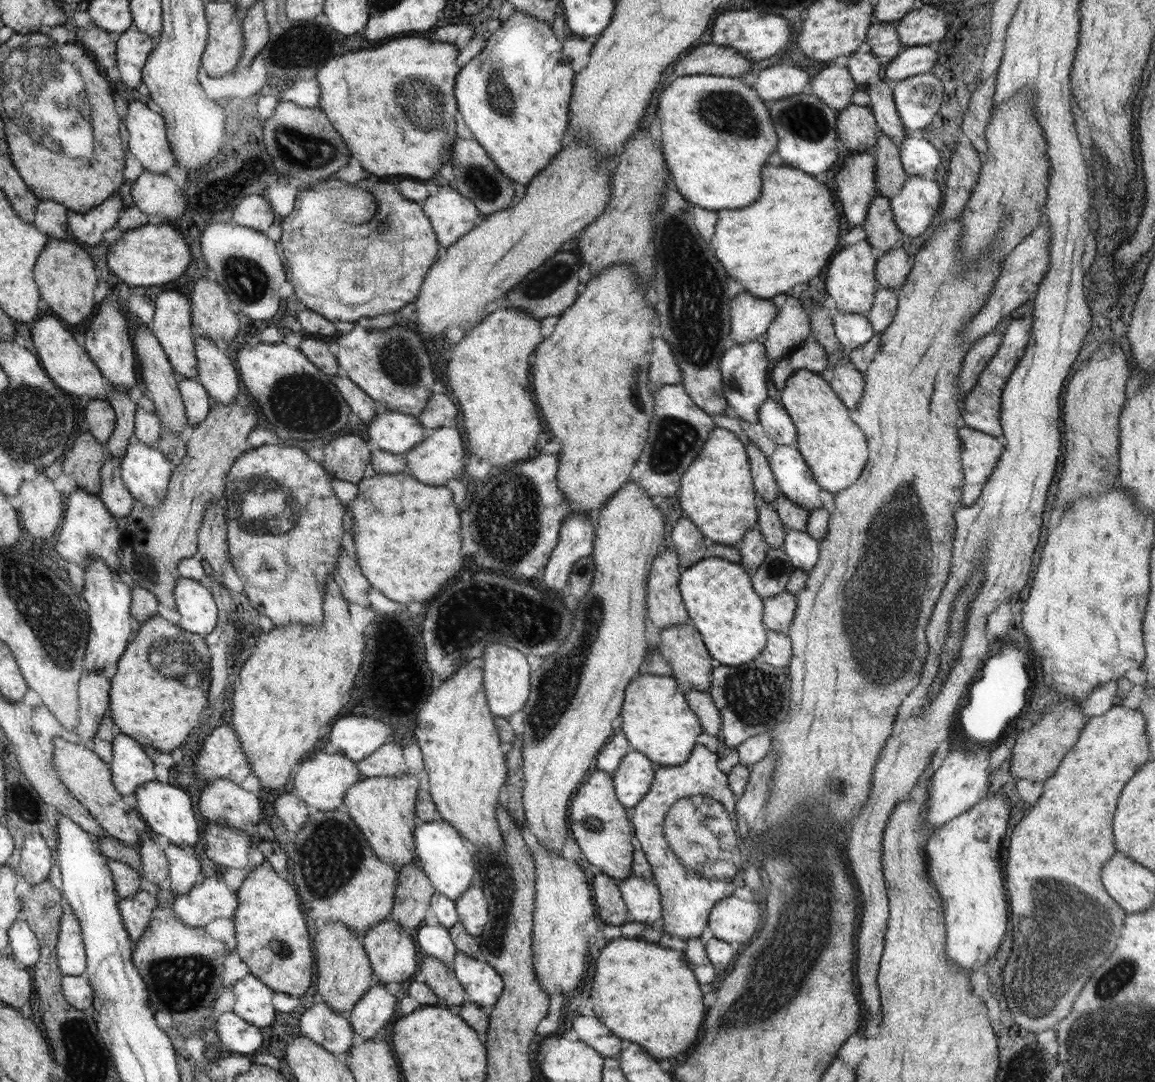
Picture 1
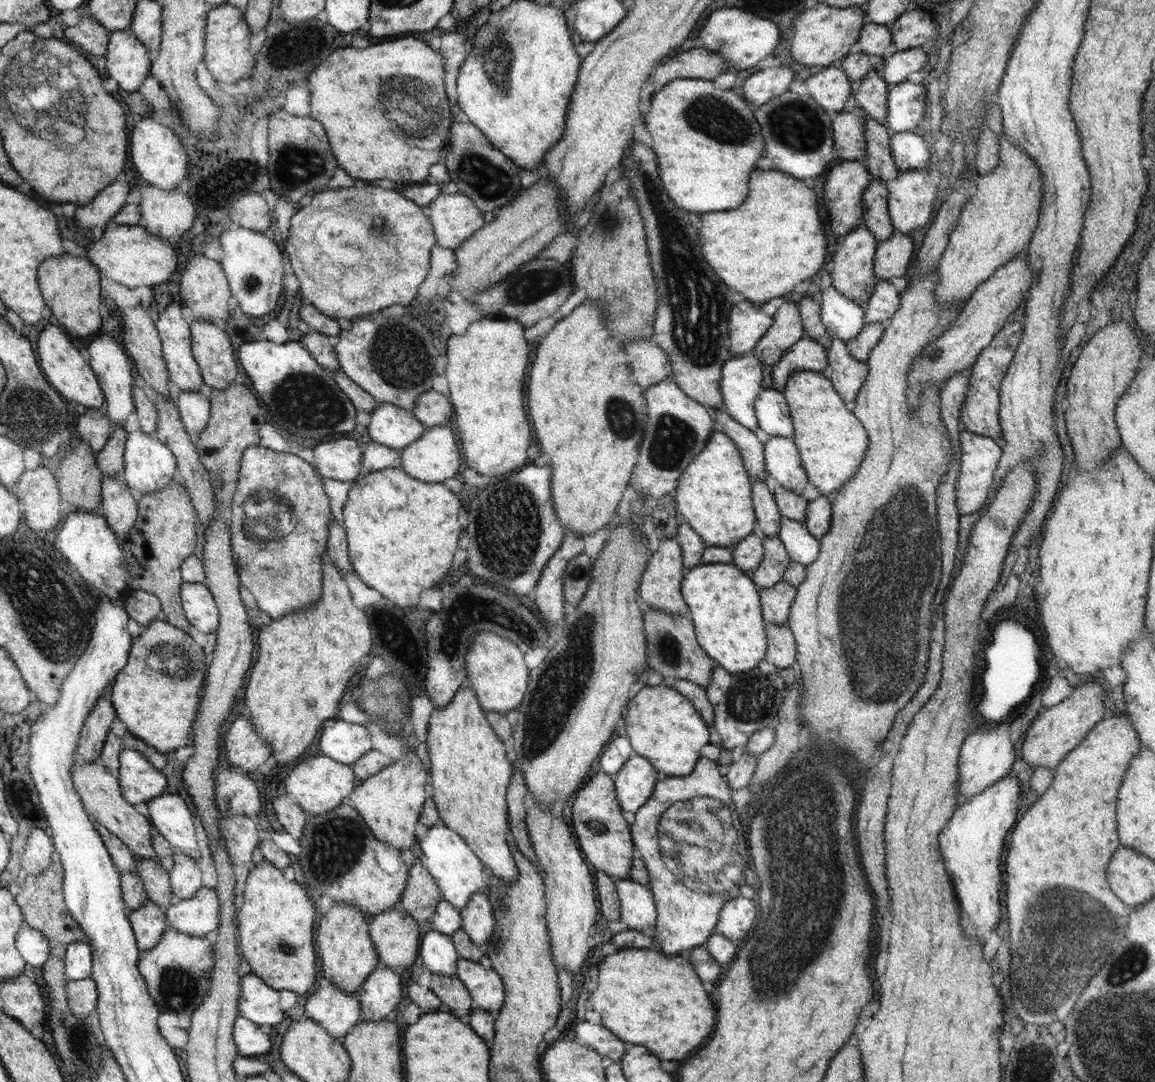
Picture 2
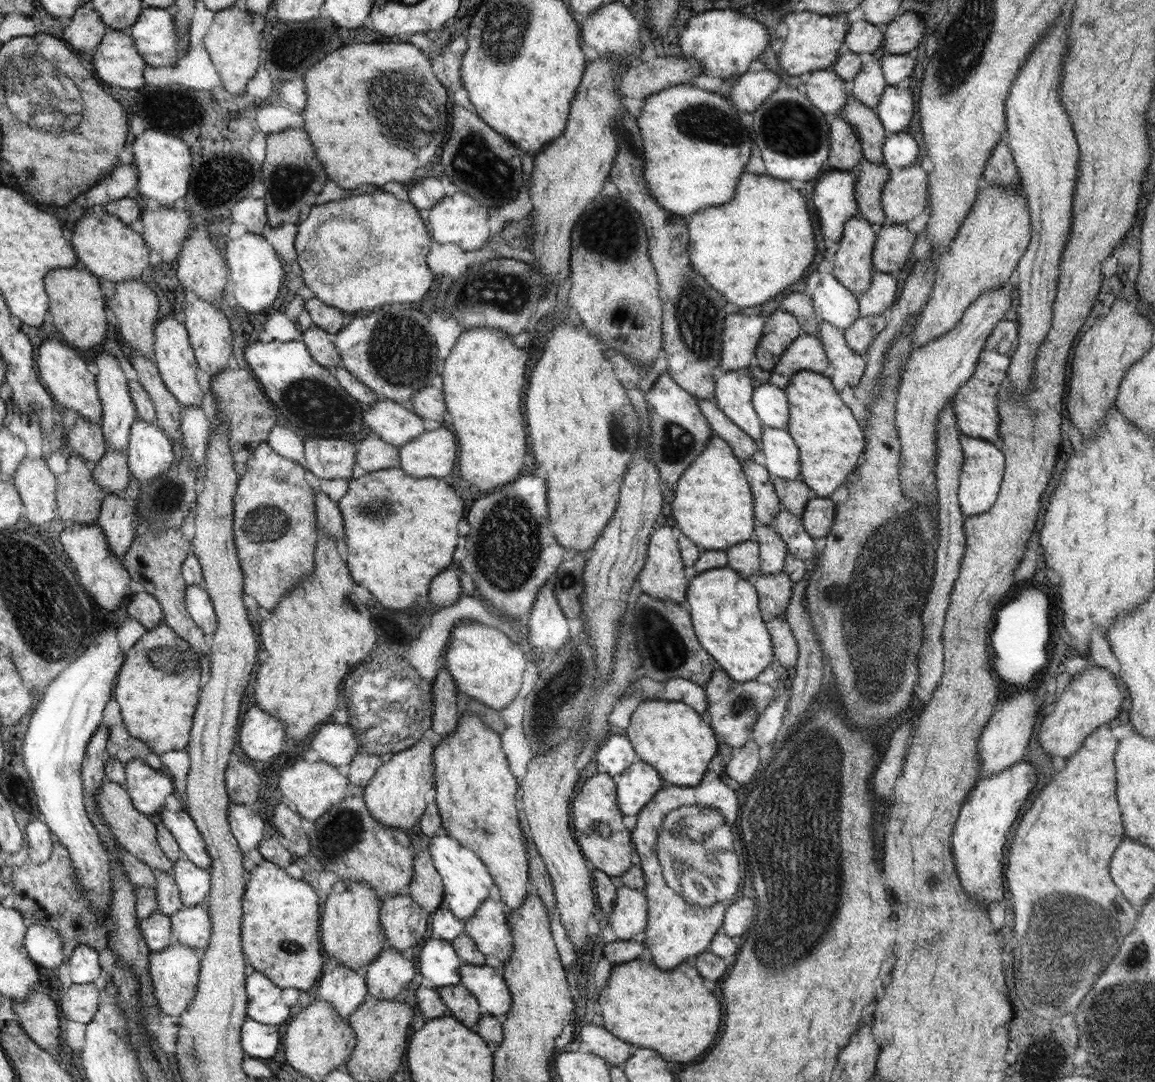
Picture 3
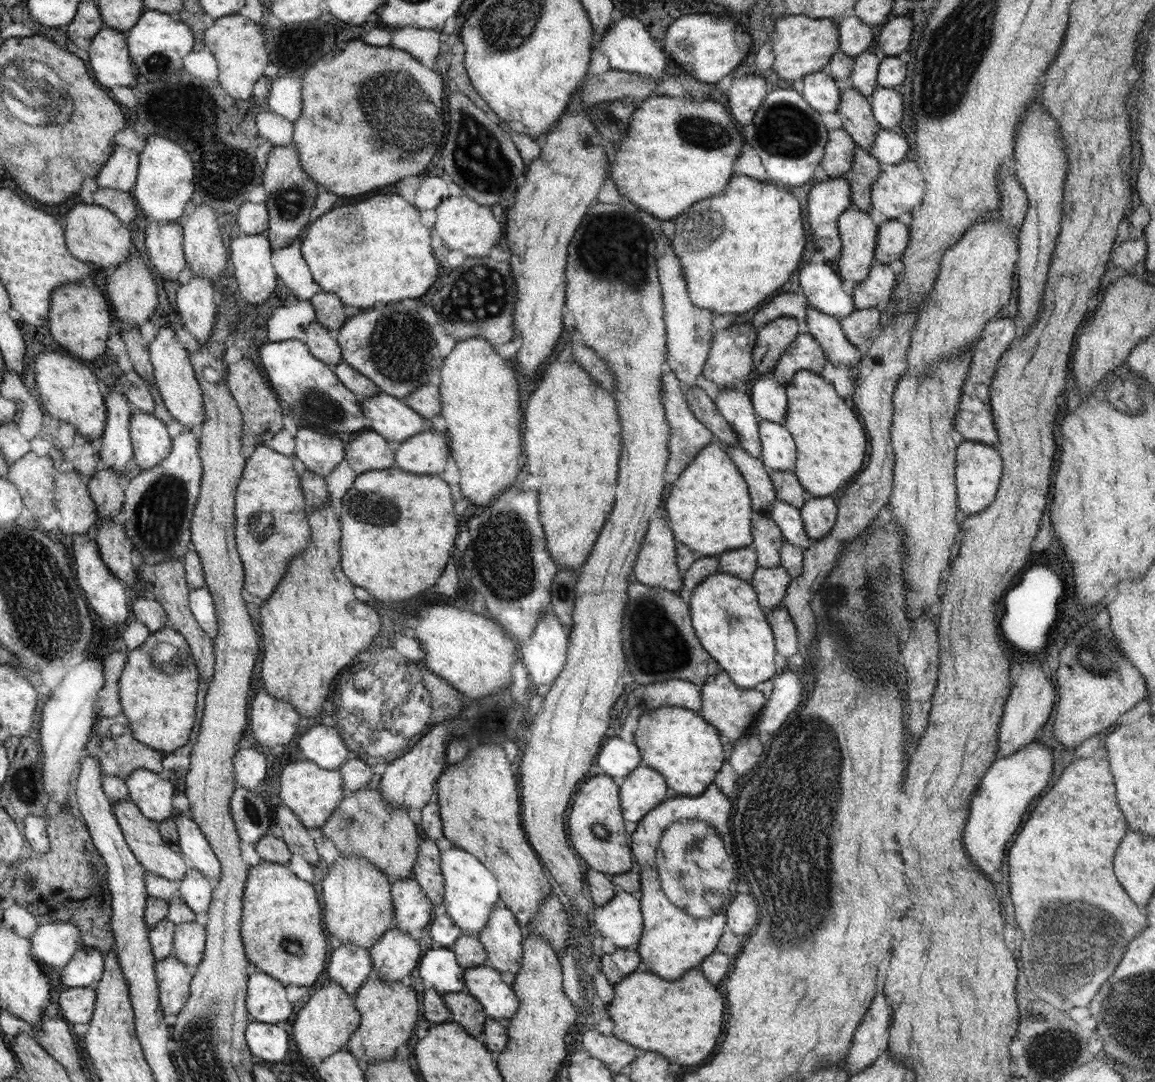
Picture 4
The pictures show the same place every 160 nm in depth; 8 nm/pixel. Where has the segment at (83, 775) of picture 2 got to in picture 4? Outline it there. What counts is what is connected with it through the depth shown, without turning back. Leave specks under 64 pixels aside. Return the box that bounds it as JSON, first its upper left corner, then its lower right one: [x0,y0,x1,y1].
[113,798,192,882]

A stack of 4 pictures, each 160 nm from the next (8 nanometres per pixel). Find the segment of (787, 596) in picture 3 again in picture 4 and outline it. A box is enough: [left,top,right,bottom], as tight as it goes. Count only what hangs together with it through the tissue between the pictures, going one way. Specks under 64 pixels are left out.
[749,565,791,609]

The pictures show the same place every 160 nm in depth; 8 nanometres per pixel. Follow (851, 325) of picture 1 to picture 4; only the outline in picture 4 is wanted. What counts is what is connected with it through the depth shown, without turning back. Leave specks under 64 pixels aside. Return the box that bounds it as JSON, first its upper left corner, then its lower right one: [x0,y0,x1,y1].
[798,263,855,320]

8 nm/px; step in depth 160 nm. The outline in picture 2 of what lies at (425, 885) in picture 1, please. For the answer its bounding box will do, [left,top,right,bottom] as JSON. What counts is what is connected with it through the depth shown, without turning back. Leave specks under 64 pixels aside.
[398,860,443,922]

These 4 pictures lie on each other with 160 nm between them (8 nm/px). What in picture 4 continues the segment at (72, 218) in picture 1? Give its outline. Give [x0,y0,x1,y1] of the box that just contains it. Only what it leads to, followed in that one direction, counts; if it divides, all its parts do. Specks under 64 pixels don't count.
[96,145,139,193]

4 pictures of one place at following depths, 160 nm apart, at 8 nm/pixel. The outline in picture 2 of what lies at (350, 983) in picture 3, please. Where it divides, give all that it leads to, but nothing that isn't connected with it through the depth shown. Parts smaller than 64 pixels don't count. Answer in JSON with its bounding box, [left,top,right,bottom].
[304,982,362,1040]

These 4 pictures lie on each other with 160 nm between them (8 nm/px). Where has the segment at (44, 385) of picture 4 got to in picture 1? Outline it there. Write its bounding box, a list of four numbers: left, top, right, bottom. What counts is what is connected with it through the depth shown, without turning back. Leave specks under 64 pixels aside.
[30,314,106,399]

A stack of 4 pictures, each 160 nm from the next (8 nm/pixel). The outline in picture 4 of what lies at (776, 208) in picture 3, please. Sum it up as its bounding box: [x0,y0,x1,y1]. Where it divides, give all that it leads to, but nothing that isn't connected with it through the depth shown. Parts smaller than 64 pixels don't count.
[672,175,806,315]

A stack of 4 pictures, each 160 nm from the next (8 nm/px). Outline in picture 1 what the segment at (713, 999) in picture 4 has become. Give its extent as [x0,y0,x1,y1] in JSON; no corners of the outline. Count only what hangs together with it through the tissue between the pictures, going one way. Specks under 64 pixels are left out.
[590,936,716,1060]

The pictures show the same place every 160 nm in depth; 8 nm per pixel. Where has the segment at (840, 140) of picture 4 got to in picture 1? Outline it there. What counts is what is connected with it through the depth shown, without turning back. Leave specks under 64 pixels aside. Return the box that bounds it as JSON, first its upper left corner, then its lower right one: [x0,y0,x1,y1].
[837,103,879,152]

